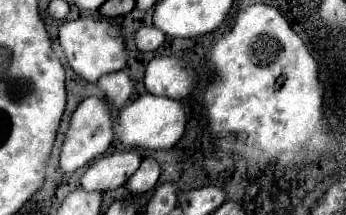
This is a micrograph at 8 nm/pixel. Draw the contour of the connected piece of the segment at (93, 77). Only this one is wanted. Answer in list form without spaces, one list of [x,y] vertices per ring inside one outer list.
[[[78,18],[74,22],[64,22],[60,26],[58,34],[60,46],[64,50],[64,56],[74,70],[76,76],[84,78],[86,82],[98,82],[100,76],[118,72],[126,66],[128,54],[124,48],[124,38],[120,34],[120,28],[112,26],[108,20],[94,20],[94,18]]]

